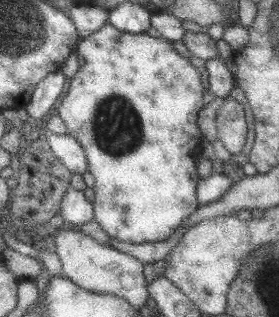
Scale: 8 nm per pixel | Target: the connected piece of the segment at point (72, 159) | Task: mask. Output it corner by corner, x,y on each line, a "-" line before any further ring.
46,129
45,139
56,157
71,171
72,174
83,174
88,170
87,155
80,142
68,134
56,135

